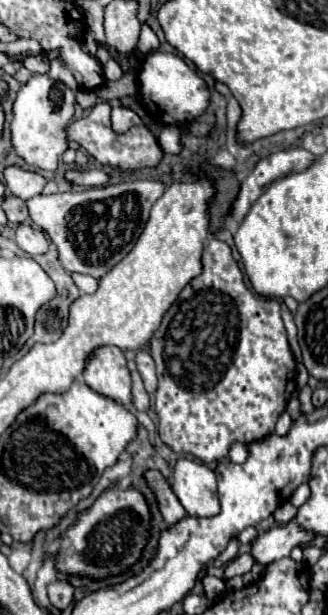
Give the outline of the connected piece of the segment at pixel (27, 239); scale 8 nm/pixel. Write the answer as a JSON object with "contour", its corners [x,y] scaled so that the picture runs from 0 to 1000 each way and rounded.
{"contour":[[[73,363],[49,376],[49,395],[85,415],[134,415],[152,402],[146,385],[134,382],[128,372],[110,372],[110,369],[91,369],[91,366],[73,366]]]}

